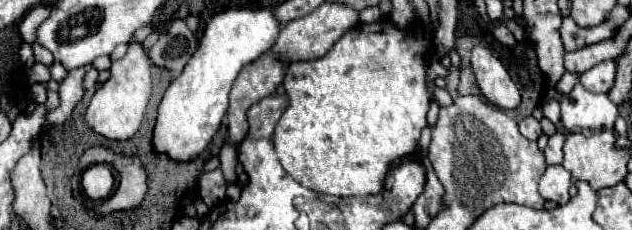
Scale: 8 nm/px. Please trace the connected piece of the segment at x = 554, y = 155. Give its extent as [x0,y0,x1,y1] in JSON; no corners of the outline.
[545,132,567,164]

